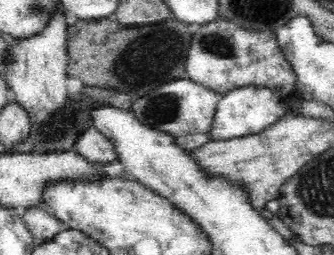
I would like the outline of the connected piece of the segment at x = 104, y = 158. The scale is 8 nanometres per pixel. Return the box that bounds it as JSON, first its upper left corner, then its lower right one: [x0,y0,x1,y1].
[78,126,119,166]

